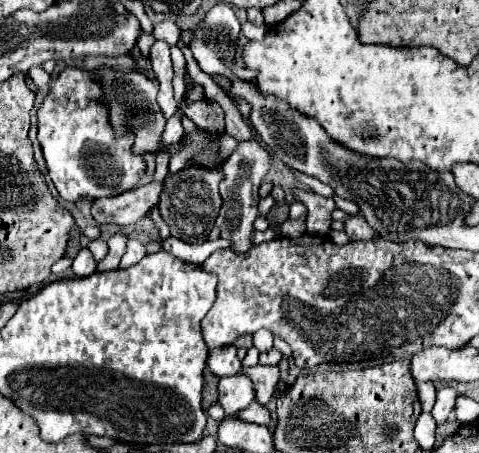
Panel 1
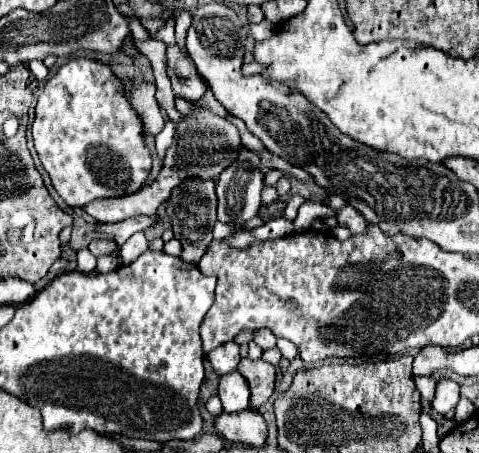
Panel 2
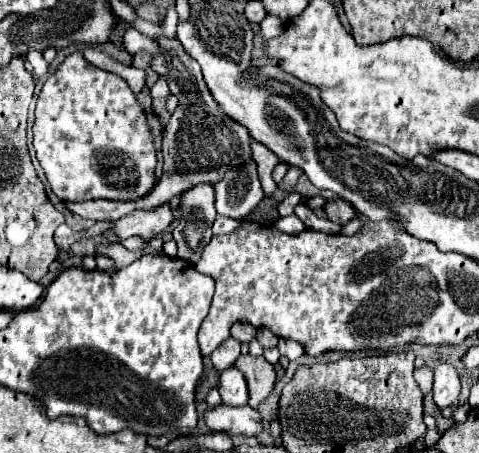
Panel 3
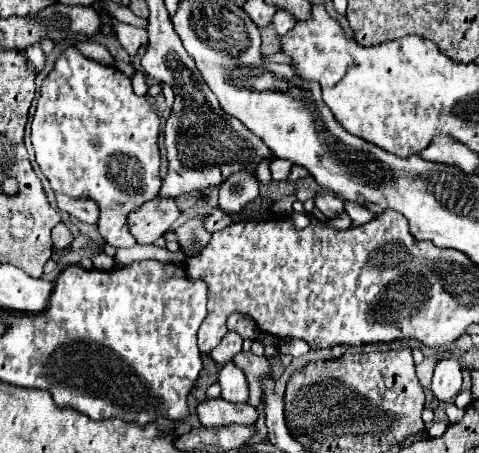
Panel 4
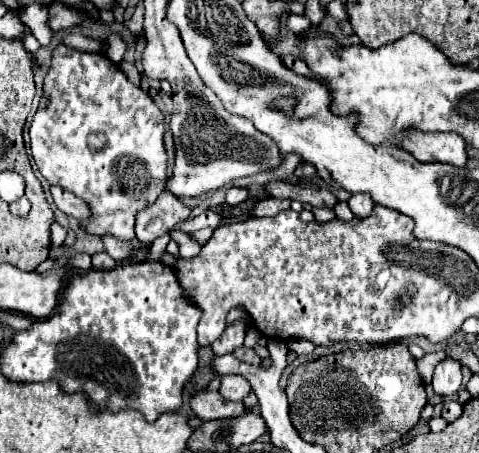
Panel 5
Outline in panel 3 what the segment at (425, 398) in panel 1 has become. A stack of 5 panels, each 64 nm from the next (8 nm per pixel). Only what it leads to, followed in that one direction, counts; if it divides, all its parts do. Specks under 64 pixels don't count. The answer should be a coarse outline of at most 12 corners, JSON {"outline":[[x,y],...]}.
{"outline":[[416,368],[414,378],[424,394],[432,392],[432,368]]}

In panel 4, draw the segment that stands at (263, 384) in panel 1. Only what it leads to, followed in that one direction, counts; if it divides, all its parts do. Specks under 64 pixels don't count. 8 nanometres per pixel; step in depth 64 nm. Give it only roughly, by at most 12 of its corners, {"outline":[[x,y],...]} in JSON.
{"outline":[[238,352],[232,360],[248,378],[254,408],[262,402],[260,378],[270,374],[268,358]]}

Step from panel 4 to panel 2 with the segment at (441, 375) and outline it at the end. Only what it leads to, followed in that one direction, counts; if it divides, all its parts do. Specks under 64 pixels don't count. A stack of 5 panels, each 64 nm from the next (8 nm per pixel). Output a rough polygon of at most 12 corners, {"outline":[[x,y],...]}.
{"outline":[[440,378],[432,406],[438,414],[454,410],[460,400],[460,386]]}

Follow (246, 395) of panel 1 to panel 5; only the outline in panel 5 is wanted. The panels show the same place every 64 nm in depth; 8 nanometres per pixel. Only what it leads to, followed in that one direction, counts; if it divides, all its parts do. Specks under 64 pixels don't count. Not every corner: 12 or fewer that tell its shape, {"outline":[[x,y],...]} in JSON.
{"outline":[[238,374],[220,376],[220,394],[226,400],[242,402],[250,384]]}

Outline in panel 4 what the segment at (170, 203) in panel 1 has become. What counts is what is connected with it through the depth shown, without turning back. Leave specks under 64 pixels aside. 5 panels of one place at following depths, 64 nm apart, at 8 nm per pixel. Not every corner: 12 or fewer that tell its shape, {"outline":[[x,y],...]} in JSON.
{"outline":[[202,216],[176,228],[186,258],[210,242]]}

